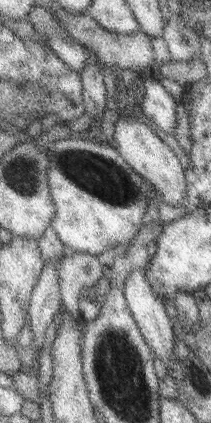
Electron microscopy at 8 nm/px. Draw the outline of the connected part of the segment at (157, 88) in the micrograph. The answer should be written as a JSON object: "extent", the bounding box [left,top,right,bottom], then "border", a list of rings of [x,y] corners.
{"extent":[139,81,176,135],"border":[[[144,81],[145,95],[139,112],[144,112],[160,130],[168,135],[176,131],[176,100],[159,81]]]}

